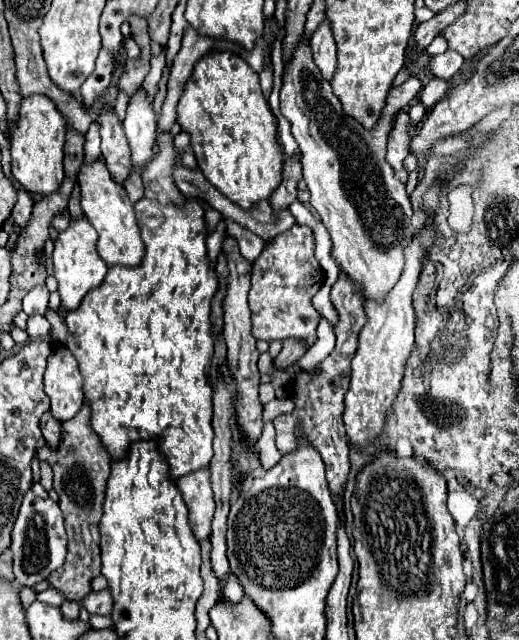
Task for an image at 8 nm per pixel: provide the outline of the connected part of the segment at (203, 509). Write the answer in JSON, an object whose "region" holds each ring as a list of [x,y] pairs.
{"region":[[[203,468],[191,476],[177,480],[177,488],[183,494],[183,502],[189,508],[189,524],[199,542],[211,536],[211,520],[215,510],[215,500],[209,484],[209,470]]]}

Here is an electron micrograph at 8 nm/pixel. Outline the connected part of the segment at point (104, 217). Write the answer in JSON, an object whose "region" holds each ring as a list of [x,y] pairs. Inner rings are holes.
{"region":[[[93,162],[91,166],[81,166],[79,170],[81,184],[81,208],[89,224],[97,230],[99,242],[97,252],[107,266],[129,266],[135,268],[145,256],[145,246],[139,236],[139,226],[135,220],[133,202],[127,198],[123,186],[115,184],[109,176],[109,170],[103,162]]]}

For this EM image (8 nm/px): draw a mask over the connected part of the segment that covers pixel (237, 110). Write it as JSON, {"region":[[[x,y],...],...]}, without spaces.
{"region":[[[229,52],[207,54],[195,64],[195,70],[189,82],[185,84],[183,96],[177,104],[177,122],[185,132],[191,134],[191,148],[195,152],[203,176],[239,208],[253,210],[257,202],[267,200],[273,190],[281,184],[285,156],[283,146],[279,142],[277,118],[271,112],[267,98],[263,96],[259,74],[251,70],[251,66],[241,56]]]}

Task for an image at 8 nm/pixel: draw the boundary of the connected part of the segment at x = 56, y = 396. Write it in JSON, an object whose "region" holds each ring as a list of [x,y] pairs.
{"region":[[[55,346],[47,360],[45,394],[51,400],[51,414],[55,420],[71,420],[83,406],[83,378],[75,356],[65,346]]]}

